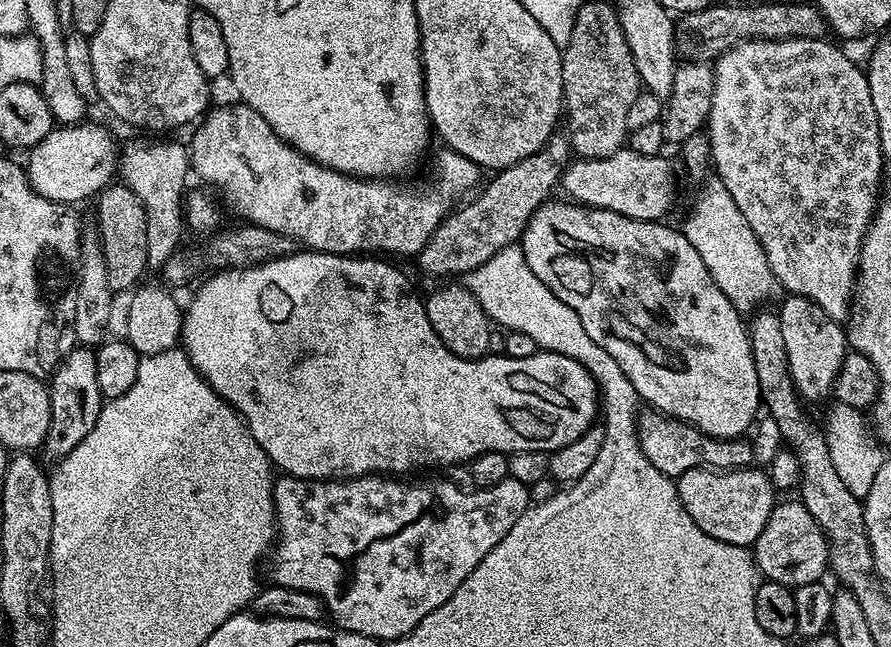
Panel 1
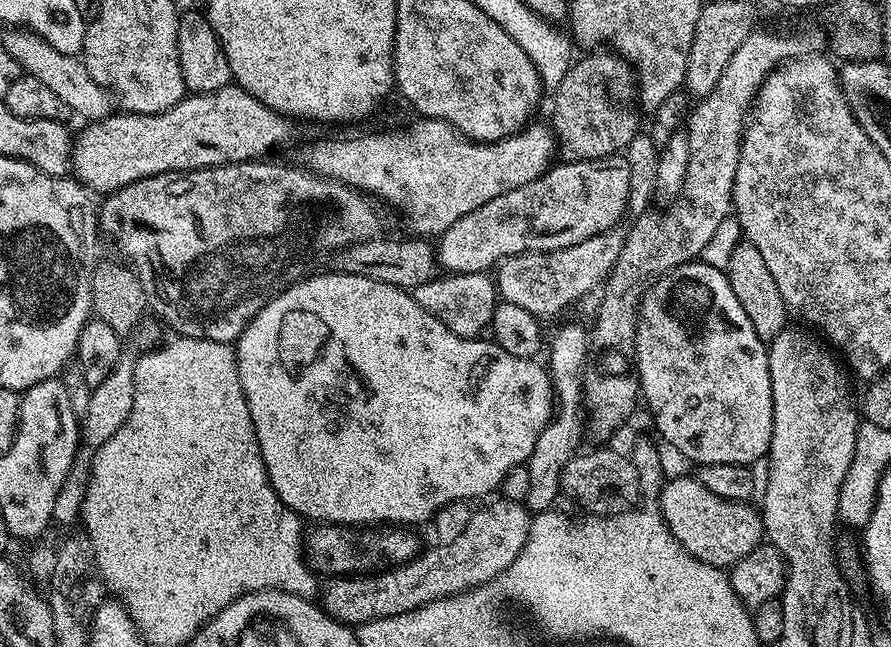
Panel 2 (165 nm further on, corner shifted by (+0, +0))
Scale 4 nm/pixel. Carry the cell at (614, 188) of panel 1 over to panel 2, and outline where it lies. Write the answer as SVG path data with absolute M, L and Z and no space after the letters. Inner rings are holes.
M609 158L606 160L570 160L567 162L553 163L552 167L539 176L534 182L526 182L526 186L522 186L518 190L509 190L506 194L498 194L498 198L490 198L490 202L486 202L486 206L478 206L478 210L470 210L470 214L466 214L462 218L458 218L458 222L454 222L454 226L450 226L438 238L435 245L437 265L445 273L455 274L457 272L488 272L491 264L503 262L509 256L520 256L524 252L553 252L559 248L569 248L578 242L582 242L586 238L590 238L594 234L602 234L606 230L617 227L621 223L620 220L626 216L628 212L628 195L630 194L630 170L628 163L623 158Z

